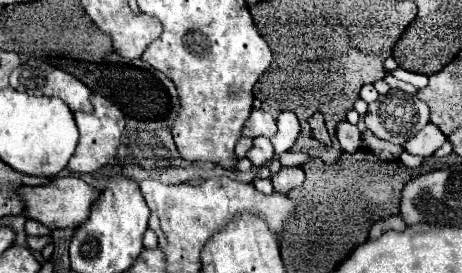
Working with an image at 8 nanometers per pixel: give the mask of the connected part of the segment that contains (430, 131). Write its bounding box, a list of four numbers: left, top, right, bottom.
[404,124,446,158]

